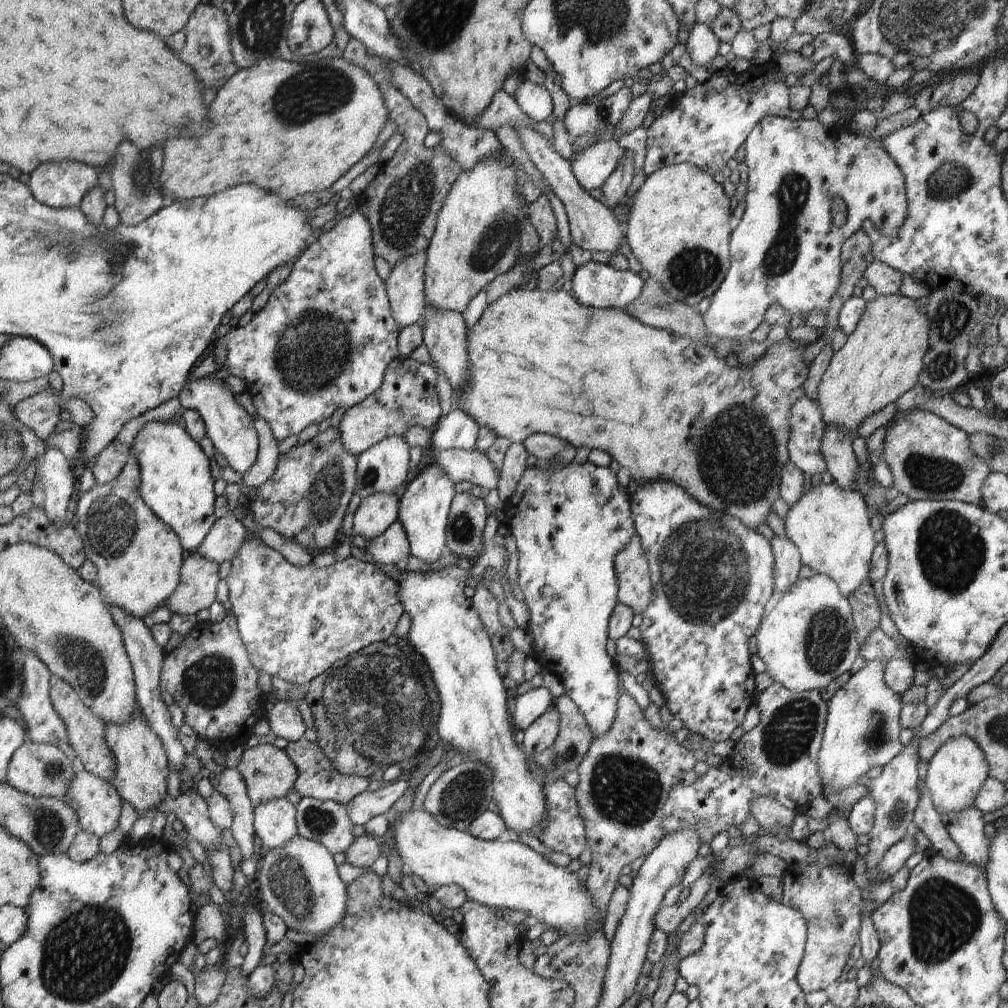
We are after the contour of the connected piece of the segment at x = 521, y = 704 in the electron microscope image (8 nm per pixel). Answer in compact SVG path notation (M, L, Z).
M538 687L518 696L513 714L516 731L526 731L546 710L550 710L554 700L545 687Z

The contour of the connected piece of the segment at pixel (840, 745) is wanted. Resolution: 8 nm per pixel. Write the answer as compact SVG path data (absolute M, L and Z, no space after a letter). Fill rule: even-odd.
M887 660L866 662L866 666L852 674L827 703L826 727L816 760L823 792L834 794L858 784L859 778L867 776L871 768L884 768L904 748L899 739L902 730L900 714L904 703L902 696L886 685L886 664Z

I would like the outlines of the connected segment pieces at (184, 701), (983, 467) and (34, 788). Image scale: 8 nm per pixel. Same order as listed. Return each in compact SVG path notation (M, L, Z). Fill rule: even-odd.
M228 611L219 623L202 617L191 632L183 637L182 644L165 654L159 689L172 694L176 704L183 710L184 723L194 728L200 740L207 740L216 750L225 749L228 752L236 746L244 746L253 735L254 725L267 716L265 695L258 686L258 675L237 629L237 620L233 612Z
M918 409L909 411L885 429L883 458L900 494L905 494L909 501L956 500L984 509L982 486L992 471L986 461L972 452L966 432L930 411Z
M27 738L11 756L6 771L6 782L33 797L62 799L77 769L56 745L35 743Z

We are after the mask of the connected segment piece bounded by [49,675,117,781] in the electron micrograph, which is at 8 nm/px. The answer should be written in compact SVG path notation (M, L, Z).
M51 675L49 680L49 697L58 716L67 728L67 742L74 748L79 759L80 767L99 776L105 781L110 781L117 769L117 760L114 753L105 741L105 724L89 709L82 704L76 691L70 684L59 676Z

